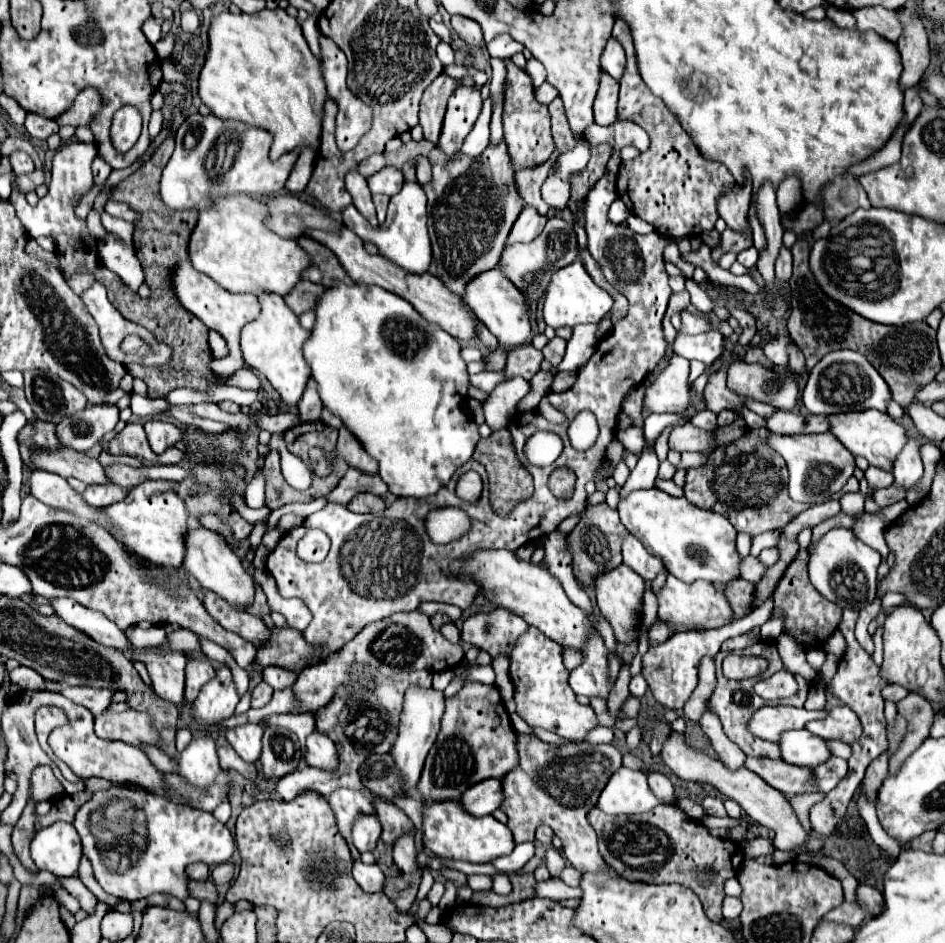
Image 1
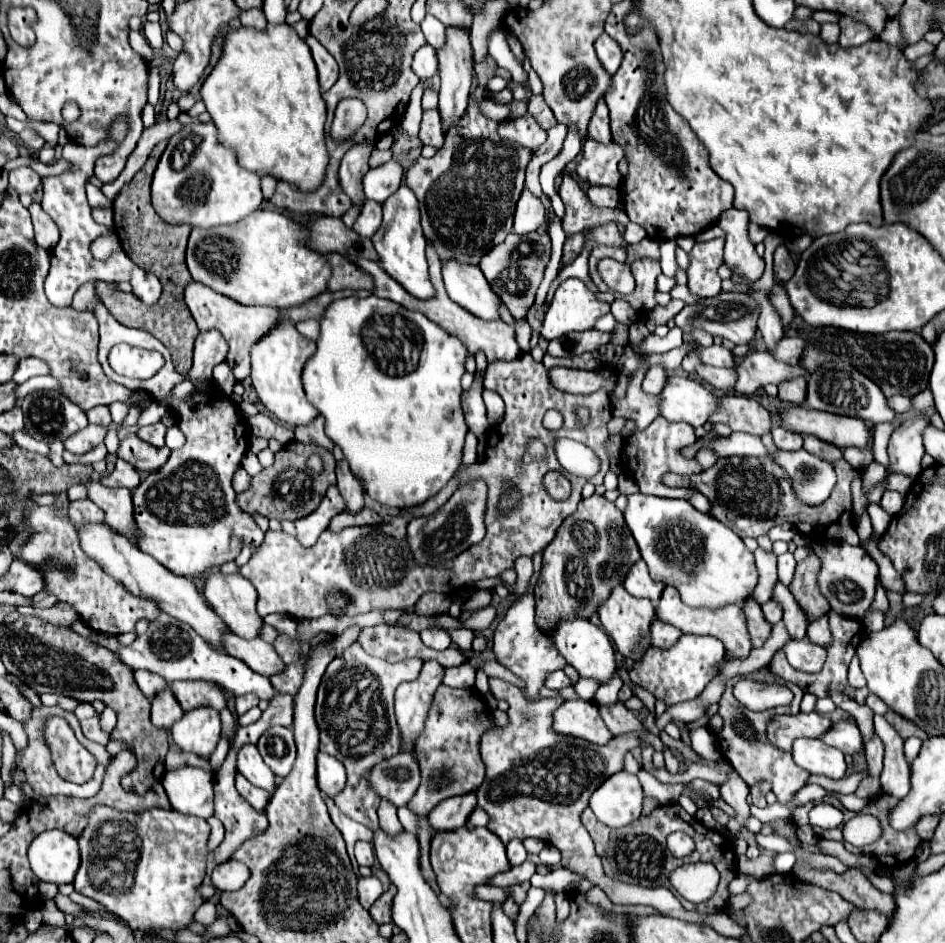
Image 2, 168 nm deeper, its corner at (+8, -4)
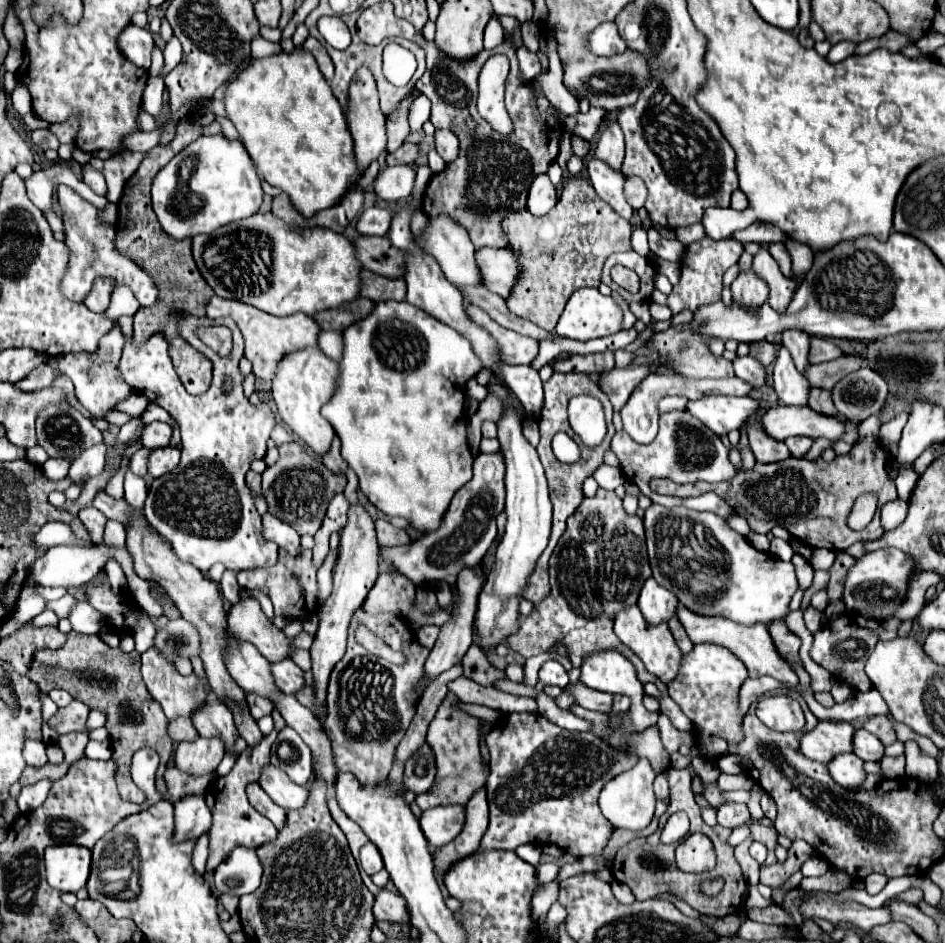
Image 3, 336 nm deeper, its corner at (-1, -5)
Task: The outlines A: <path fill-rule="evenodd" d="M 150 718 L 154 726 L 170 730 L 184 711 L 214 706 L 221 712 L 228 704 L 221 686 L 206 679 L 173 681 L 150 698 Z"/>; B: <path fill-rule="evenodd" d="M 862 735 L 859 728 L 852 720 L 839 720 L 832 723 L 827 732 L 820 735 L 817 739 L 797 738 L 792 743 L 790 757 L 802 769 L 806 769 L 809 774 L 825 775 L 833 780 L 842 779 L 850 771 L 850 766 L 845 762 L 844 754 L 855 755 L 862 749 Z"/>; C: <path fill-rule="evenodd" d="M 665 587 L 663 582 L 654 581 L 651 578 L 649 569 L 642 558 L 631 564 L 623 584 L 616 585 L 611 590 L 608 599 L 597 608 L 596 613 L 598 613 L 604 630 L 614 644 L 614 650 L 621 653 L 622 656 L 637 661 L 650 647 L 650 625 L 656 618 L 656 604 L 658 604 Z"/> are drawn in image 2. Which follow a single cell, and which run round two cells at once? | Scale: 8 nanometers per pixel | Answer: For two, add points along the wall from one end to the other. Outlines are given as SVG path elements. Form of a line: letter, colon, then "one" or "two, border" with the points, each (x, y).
A: two, border (170, 684), (174, 697), (183, 711)
B: two, border (817, 738), (836, 746), (843, 754)
C: two, border (621, 584), (633, 595), (649, 598), (655, 604)

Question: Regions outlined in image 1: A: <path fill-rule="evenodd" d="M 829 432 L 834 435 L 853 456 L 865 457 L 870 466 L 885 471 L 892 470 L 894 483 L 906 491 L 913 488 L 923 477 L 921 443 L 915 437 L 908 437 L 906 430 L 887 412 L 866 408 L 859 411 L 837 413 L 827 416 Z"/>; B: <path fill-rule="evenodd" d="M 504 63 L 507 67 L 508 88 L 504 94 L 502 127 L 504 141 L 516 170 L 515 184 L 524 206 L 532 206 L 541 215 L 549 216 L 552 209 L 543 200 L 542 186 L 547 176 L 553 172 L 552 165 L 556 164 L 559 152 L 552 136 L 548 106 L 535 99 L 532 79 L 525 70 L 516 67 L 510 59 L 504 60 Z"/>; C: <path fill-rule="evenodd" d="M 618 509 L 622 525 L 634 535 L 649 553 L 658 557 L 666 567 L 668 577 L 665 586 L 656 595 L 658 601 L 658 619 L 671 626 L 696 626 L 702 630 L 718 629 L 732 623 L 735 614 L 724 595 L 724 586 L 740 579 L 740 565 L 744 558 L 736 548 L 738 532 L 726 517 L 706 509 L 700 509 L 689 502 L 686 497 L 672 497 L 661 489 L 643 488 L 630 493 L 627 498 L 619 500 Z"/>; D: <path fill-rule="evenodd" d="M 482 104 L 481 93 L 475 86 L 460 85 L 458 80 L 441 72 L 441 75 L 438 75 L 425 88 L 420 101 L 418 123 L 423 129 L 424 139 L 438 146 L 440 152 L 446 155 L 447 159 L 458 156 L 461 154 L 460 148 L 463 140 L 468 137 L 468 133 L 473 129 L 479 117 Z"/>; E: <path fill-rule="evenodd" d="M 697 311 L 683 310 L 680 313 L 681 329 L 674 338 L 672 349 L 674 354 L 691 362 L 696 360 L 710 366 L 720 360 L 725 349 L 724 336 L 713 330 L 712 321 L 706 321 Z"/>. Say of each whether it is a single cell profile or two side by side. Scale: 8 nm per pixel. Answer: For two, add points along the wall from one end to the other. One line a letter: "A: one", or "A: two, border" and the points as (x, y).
A: two, border (908, 437), (892, 462), (892, 469)
B: two, border (555, 147), (548, 158), (542, 163), (516, 171)
C: two, border (668, 574), (670, 573), (689, 583), (697, 579), (704, 579), (722, 587)
D: two, border (460, 86), (448, 97), (438, 137), (438, 145)
E: two, border (712, 330), (696, 334), (678, 334)

